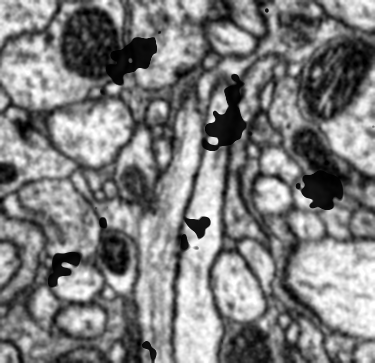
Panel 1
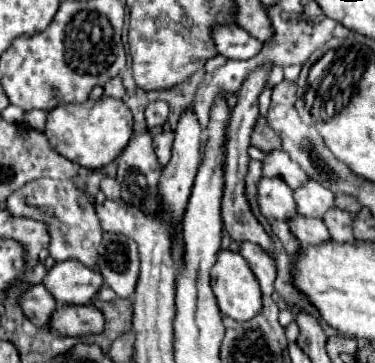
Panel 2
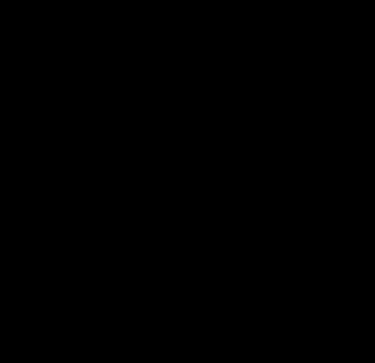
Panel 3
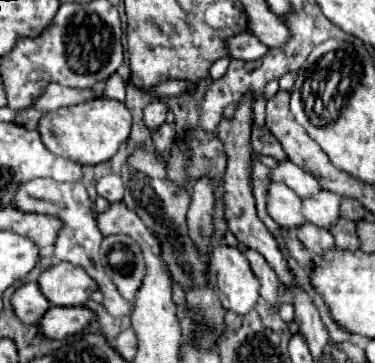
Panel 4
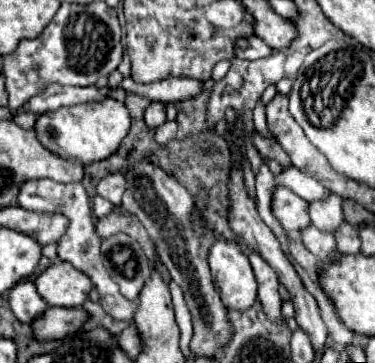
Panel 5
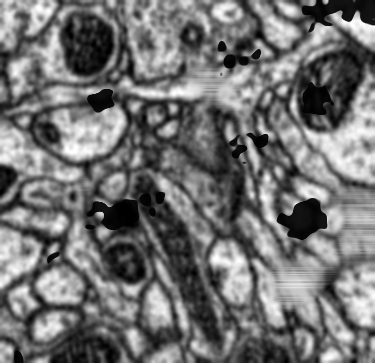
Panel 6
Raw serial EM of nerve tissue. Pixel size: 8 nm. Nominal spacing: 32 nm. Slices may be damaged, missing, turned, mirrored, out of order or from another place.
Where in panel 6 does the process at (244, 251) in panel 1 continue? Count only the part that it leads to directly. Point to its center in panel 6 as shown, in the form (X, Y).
(268, 291)

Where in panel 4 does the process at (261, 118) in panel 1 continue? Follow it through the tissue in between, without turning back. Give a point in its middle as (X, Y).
(262, 141)

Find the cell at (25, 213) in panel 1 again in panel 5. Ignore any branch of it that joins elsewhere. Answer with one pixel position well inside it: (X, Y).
(80, 245)

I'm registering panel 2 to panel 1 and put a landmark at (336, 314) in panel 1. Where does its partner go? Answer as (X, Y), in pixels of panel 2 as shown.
(336, 314)

